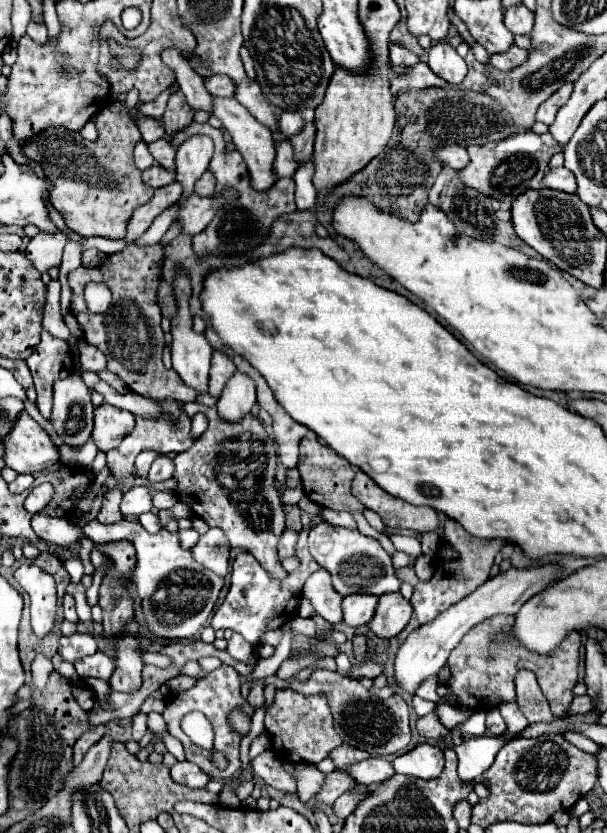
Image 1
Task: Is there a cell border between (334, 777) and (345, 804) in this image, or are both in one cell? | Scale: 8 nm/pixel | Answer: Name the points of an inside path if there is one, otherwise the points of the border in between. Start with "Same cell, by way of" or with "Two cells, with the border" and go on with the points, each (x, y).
Two cells, with the border (332, 806), (334, 804), (334, 801), (339, 796), (341, 796), (341, 794), (344, 794), (348, 789), (353, 789)

